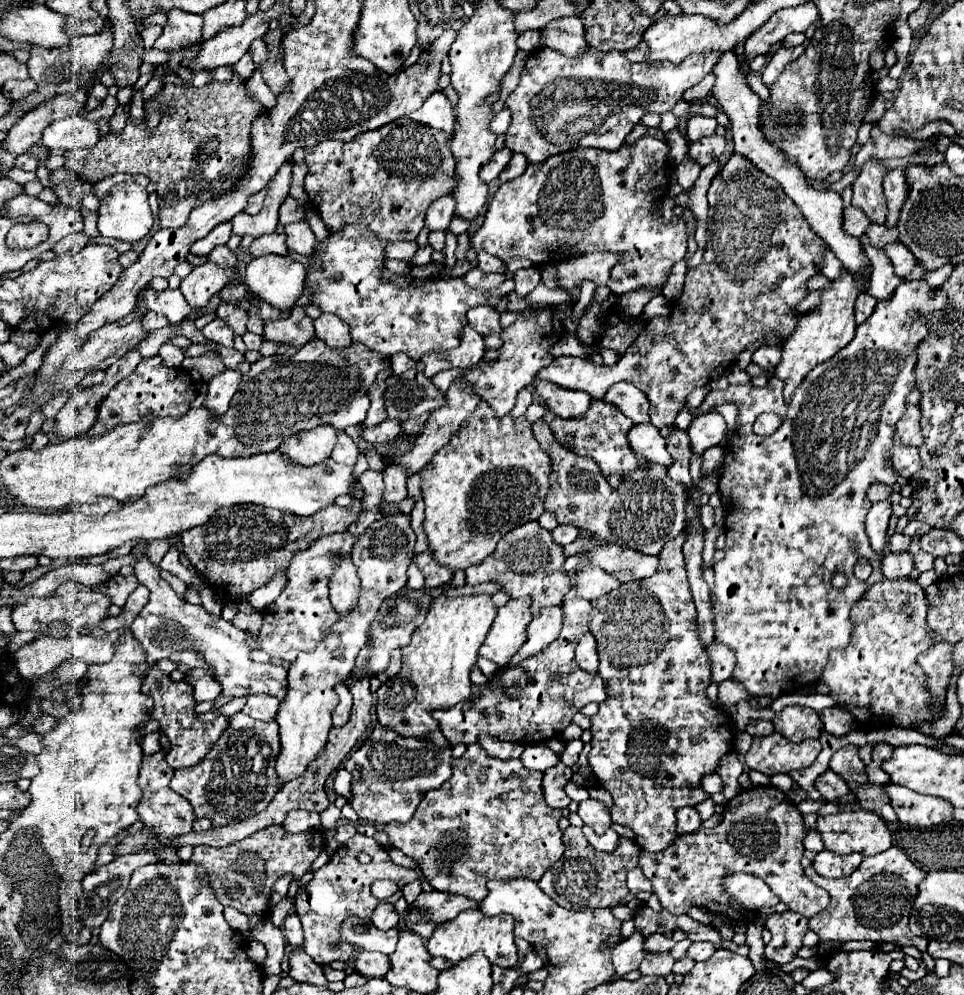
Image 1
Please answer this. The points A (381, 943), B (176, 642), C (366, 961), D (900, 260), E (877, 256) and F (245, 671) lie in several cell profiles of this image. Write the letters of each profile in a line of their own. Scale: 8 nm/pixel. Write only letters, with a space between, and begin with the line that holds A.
A
B F
C
D
E

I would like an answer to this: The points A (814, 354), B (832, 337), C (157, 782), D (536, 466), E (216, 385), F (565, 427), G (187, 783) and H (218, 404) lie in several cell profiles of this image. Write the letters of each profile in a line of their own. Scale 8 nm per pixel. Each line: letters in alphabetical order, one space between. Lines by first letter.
A B
C
D
E H
F
G

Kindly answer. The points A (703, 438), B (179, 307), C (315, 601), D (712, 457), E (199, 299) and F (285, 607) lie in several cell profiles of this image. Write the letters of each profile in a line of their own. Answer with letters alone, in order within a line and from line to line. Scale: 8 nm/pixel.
A
B
C F
D
E

